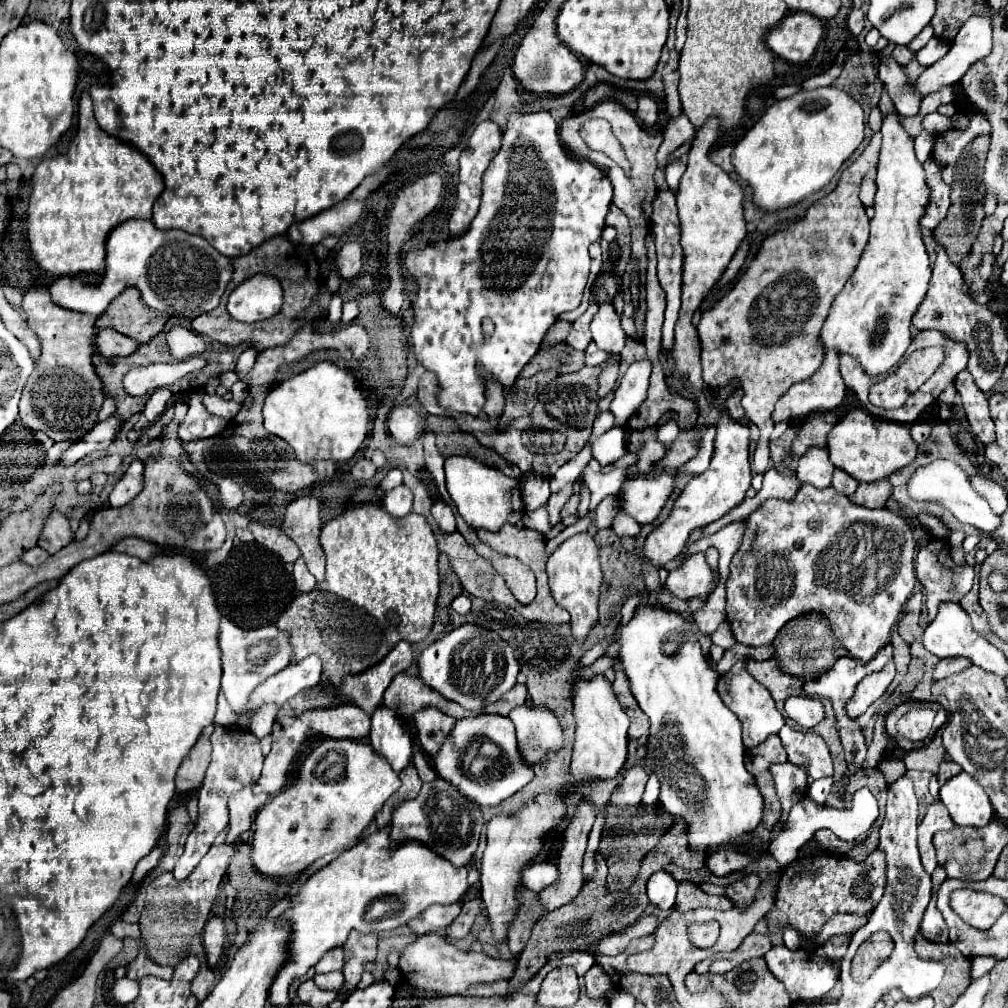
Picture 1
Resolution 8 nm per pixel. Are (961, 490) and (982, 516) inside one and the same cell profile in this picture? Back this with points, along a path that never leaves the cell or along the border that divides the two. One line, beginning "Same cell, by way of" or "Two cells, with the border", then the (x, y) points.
Same cell, by way of (981, 514)

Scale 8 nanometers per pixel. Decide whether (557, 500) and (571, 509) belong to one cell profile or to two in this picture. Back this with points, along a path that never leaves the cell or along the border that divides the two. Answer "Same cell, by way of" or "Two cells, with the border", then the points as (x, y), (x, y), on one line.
Two cells, with the border (560, 520), (561, 509), (565, 506), (565, 503), (572, 497), (572, 492), (574, 492), (576, 480)

